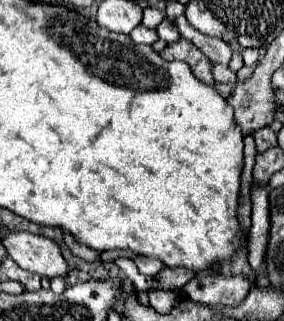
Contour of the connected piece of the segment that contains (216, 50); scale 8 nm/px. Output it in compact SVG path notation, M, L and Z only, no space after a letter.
M177 16L177 18L173 20L173 24L177 26L179 34L181 34L185 40L189 40L191 44L195 44L209 60L221 62L221 64L227 66L227 62L229 62L229 58L231 58L231 46L229 46L227 42L197 32L197 30L187 22L185 16Z

